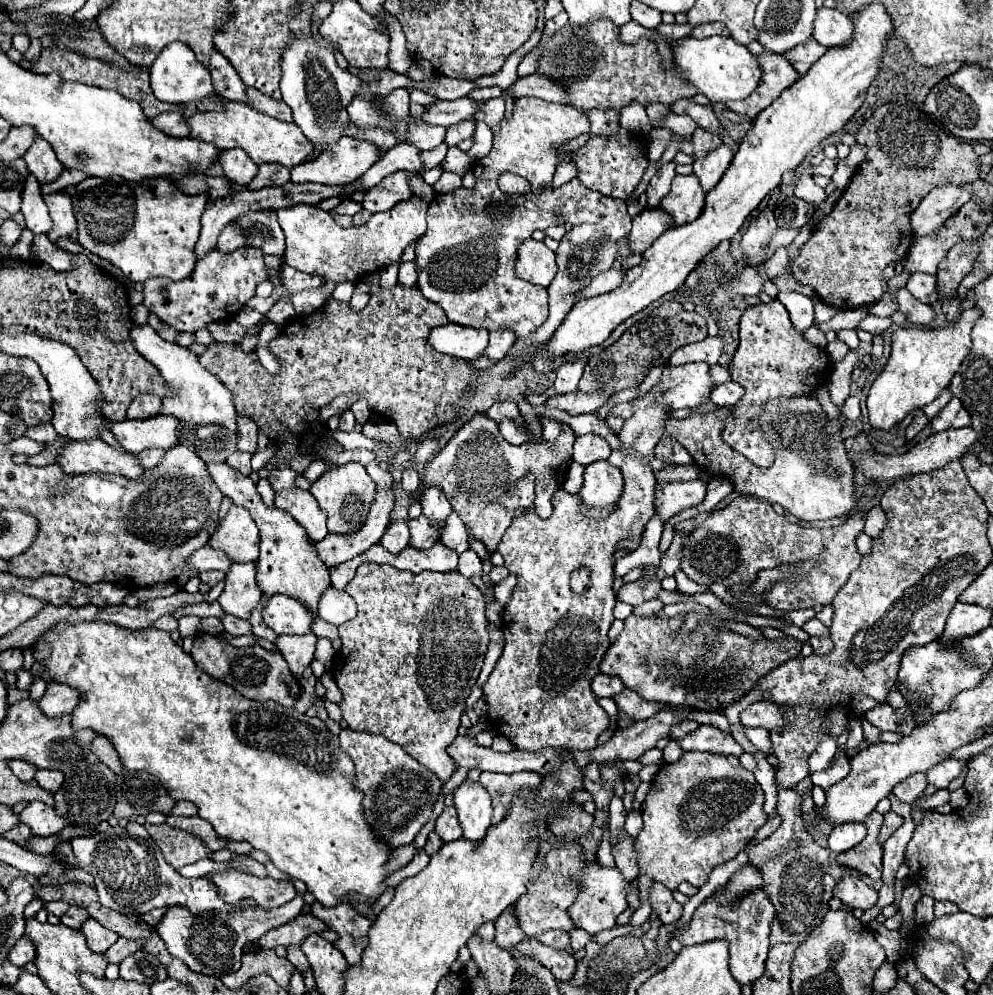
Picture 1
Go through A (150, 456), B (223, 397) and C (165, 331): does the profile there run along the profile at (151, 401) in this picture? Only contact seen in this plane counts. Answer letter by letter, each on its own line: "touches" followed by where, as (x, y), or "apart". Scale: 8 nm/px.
A: apart
B: touches (160, 406)
C: apart

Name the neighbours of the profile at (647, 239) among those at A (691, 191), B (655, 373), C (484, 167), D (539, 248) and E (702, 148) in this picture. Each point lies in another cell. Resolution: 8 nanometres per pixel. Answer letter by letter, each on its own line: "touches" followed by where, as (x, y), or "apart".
A: touches (668, 213)
B: apart
C: touches (631, 228)
D: apart
E: apart

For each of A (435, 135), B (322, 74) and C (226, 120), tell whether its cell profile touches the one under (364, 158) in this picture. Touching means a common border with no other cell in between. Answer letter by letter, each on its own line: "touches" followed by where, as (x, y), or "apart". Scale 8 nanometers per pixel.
A: apart
B: touches (332, 145)
C: touches (296, 164)

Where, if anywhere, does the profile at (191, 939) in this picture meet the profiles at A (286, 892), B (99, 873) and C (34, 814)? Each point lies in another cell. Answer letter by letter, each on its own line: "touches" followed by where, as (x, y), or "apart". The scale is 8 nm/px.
A: touches (278, 906)
B: touches (187, 908)
C: apart

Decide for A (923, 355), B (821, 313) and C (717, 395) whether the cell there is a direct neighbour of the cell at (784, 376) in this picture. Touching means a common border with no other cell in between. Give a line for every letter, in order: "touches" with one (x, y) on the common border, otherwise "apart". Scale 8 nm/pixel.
A: apart
B: apart
C: touches (743, 391)

